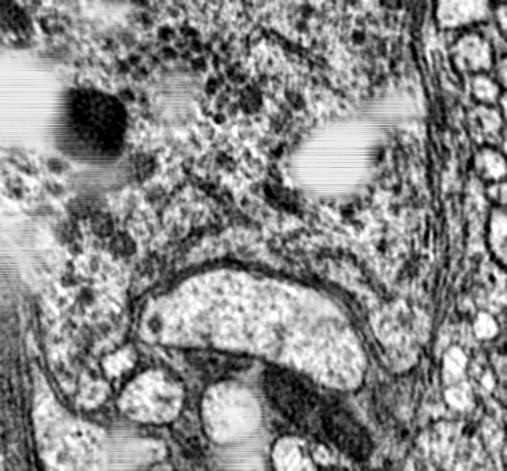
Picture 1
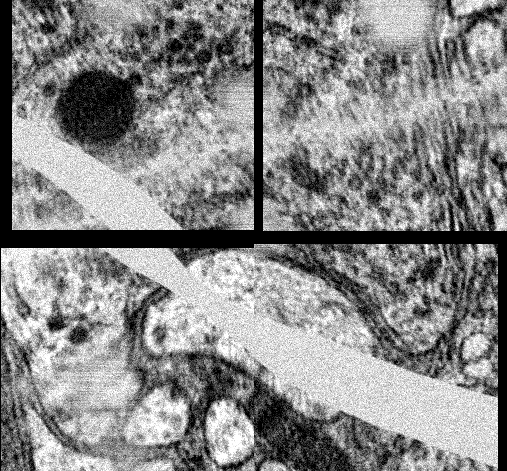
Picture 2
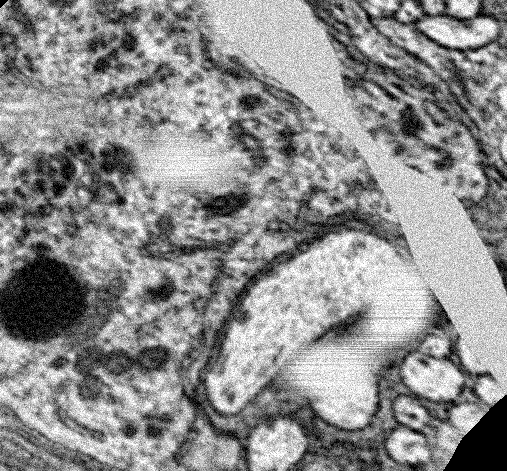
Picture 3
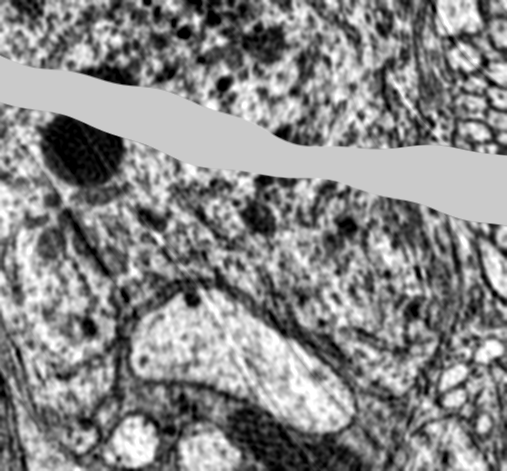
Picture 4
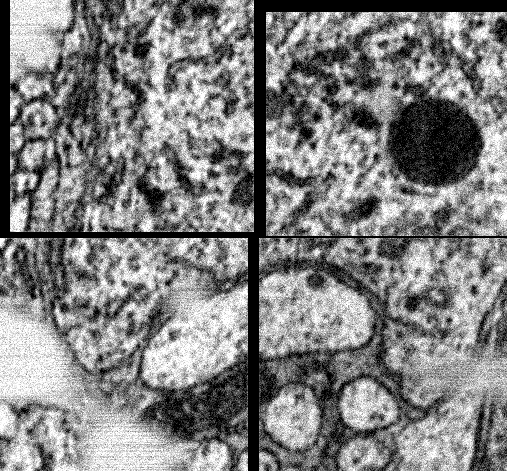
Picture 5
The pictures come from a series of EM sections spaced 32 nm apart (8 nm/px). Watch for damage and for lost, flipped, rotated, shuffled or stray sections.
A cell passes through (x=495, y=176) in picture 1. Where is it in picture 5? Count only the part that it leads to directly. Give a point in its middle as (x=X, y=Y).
(x=32, y=158)

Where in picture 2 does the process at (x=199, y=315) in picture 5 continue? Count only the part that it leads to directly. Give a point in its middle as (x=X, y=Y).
(x=243, y=290)

